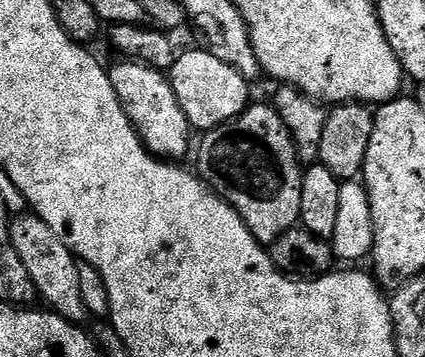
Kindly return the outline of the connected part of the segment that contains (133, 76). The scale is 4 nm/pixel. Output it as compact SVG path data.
M119 61L113 67L107 68L110 85L118 93L118 101L124 107L126 117L132 122L136 134L140 136L145 147L153 155L165 161L184 161L188 150L193 150L194 139L188 134L193 134L194 128L182 113L182 105L178 103L178 93L174 93L171 78L156 67L135 61Z

